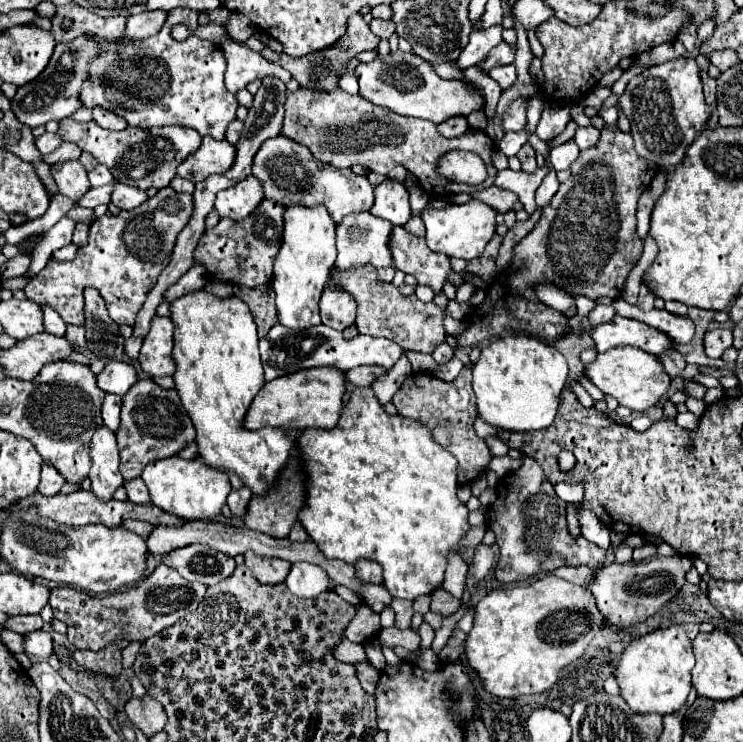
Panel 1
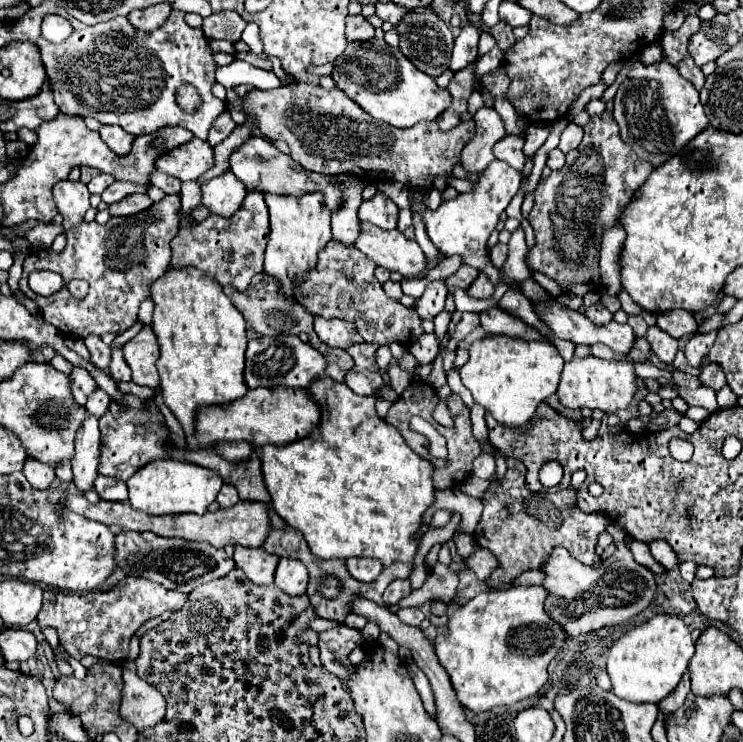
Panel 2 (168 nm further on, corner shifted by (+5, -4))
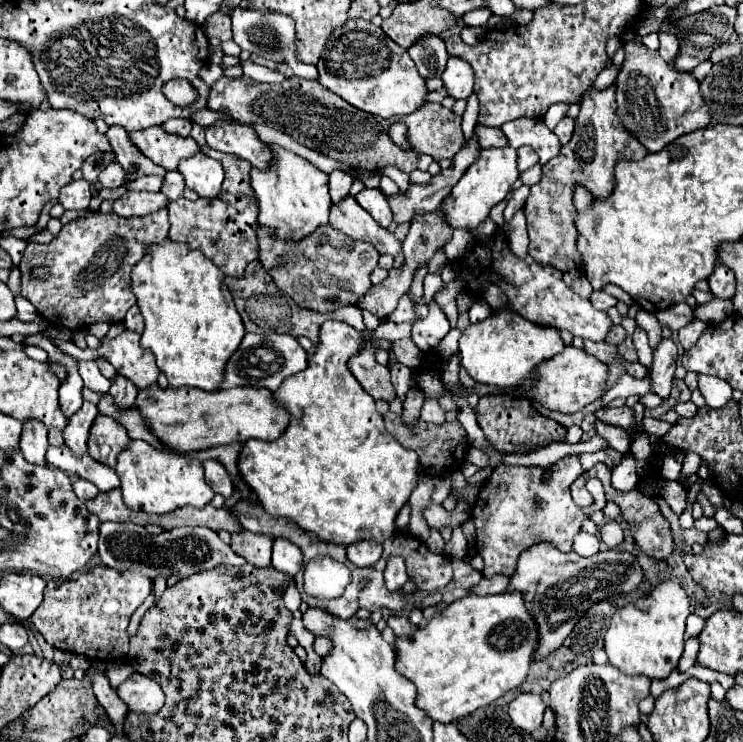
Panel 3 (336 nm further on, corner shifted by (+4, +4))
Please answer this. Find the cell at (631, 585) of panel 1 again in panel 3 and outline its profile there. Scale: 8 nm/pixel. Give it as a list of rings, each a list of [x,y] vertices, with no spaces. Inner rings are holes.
[[[540,542],[524,550],[524,554],[520,554],[518,568],[510,580],[508,592],[520,590],[528,604],[528,590],[530,586],[534,586],[534,596],[528,604],[528,610],[540,626],[540,650],[536,650],[536,660],[540,660],[546,658],[552,650],[560,648],[564,638],[574,630],[576,622],[584,616],[584,612],[590,606],[616,594],[630,594],[642,584],[642,580],[644,570],[638,558],[630,552],[620,552],[614,548],[584,558],[576,552],[560,552],[550,542]]]

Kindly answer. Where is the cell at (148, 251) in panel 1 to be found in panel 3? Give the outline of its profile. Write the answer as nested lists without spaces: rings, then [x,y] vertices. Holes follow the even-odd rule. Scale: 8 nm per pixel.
[[[166,208],[132,218],[114,212],[88,212],[86,216],[64,224],[50,244],[26,246],[20,260],[22,296],[36,306],[38,314],[50,326],[88,330],[94,322],[118,324],[124,320],[128,308],[136,304],[130,278],[132,268],[144,258],[148,246],[160,244],[168,238],[168,230],[170,222]],[[34,266],[48,266],[50,278],[32,278],[30,270]]]

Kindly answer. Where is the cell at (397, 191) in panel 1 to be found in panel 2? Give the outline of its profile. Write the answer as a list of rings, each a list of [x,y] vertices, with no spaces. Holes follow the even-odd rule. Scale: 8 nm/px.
[[[377,192],[371,200],[365,200],[359,206],[359,218],[367,220],[383,230],[395,230],[397,228],[397,214],[399,208],[393,204],[393,200],[381,192]]]

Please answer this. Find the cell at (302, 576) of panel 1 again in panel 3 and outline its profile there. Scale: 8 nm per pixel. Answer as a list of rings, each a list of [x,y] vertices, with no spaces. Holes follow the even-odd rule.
[[[278,538],[272,548],[272,566],[278,572],[284,572],[288,576],[296,576],[304,566],[302,554],[296,546],[292,546],[292,542],[284,542],[282,538]]]

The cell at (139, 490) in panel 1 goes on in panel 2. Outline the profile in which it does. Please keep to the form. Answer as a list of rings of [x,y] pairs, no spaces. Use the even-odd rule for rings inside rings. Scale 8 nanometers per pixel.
[[[97,474],[95,490],[101,500],[127,500],[127,484],[119,482],[119,478],[107,478],[103,474]]]

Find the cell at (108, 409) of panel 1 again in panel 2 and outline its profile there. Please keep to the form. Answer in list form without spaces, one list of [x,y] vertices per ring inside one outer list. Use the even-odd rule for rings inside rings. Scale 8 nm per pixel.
[[[97,388],[97,390],[91,394],[91,398],[87,398],[85,408],[87,408],[87,412],[89,412],[89,414],[93,414],[93,416],[97,416],[97,418],[101,418],[101,416],[105,414],[105,410],[109,408],[109,402],[111,402],[109,394],[107,394],[105,390]]]

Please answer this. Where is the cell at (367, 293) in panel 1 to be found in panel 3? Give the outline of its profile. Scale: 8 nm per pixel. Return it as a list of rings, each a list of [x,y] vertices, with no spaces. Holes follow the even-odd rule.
[[[320,226],[312,232],[304,242],[296,242],[296,246],[288,246],[288,242],[272,242],[268,232],[258,228],[258,244],[260,244],[260,262],[272,274],[276,286],[284,290],[300,308],[316,310],[316,312],[334,312],[342,306],[358,304],[370,288],[370,274],[378,266],[378,252],[372,244],[364,244],[360,240],[352,240],[344,232],[334,230],[332,226]]]

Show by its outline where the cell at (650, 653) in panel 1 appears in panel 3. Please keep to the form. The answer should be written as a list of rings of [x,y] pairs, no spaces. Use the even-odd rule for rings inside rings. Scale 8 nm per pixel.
[[[672,580],[660,582],[646,598],[636,600],[634,604],[620,608],[610,622],[610,628],[604,636],[604,650],[612,666],[616,666],[626,676],[648,676],[668,678],[676,670],[678,660],[684,652],[684,632],[686,618],[690,614],[690,600],[686,590]]]

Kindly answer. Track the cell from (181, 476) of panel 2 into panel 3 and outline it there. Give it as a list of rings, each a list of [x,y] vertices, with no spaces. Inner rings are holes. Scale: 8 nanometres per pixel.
[[[132,440],[132,446],[128,446],[124,454],[120,454],[116,472],[122,480],[122,498],[130,510],[166,514],[188,504],[194,508],[204,508],[214,496],[214,490],[208,486],[204,478],[204,466],[200,460],[156,450],[140,440]]]

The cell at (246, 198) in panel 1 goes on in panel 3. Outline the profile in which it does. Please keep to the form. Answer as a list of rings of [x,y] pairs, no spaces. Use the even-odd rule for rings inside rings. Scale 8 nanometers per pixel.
[[[196,154],[186,158],[178,166],[186,180],[186,186],[198,192],[202,198],[218,198],[224,184],[224,166],[206,154]]]

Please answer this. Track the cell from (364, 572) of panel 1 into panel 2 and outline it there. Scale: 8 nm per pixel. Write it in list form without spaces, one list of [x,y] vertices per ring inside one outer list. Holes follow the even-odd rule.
[[[347,558],[347,570],[359,582],[373,582],[381,574],[383,564],[375,558]]]

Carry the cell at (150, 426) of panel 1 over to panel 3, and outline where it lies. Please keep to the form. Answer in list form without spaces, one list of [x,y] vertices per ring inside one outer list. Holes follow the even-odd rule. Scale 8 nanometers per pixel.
[[[104,414],[96,416],[88,438],[88,454],[94,460],[114,468],[118,454],[126,450],[128,444],[130,444],[130,436],[124,430],[124,426],[120,426],[120,422]]]

